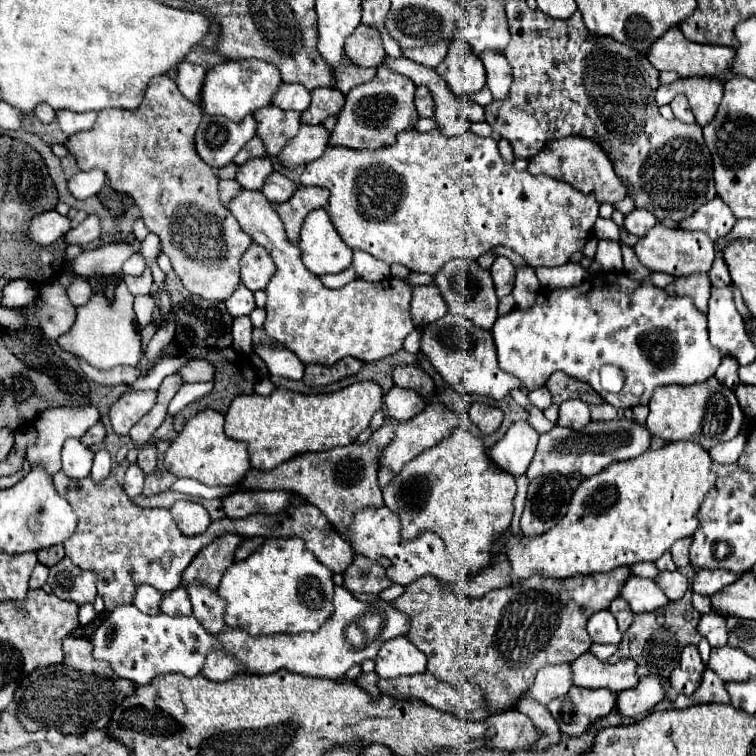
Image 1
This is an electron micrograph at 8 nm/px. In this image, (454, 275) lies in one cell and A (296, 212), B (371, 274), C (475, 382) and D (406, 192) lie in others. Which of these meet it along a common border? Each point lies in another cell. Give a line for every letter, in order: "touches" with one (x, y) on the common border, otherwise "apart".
A: apart
B: apart
C: touches (469, 319)
D: touches (455, 258)

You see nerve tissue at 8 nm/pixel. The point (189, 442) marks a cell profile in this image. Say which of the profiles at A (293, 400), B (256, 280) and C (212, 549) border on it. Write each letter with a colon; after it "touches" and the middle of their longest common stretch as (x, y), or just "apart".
A: touches (237, 440)
B: apart
C: apart

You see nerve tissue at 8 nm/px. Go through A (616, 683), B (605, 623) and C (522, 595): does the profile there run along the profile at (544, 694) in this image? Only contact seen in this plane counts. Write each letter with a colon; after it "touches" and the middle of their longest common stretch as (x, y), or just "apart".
A: touches (573, 674)
B: apart
C: touches (542, 669)

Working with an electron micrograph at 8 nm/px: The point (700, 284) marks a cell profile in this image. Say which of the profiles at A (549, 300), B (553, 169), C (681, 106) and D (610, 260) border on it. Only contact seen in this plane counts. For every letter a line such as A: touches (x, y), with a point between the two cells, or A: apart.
A: touches (685, 297)
B: apart
C: apart
D: apart

